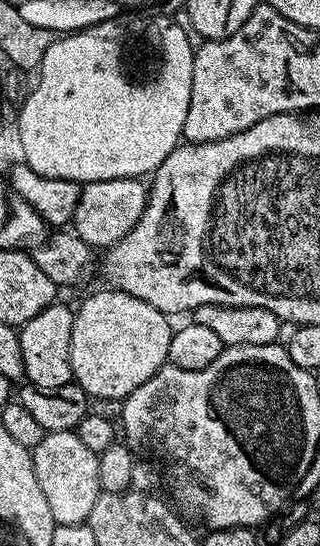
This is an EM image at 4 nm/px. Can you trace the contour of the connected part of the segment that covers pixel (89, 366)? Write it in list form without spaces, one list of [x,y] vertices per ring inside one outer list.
[[[104,288],[99,290],[98,293],[91,294],[81,306],[76,306],[73,315],[73,330],[71,331],[71,371],[73,372],[73,381],[83,386],[90,398],[120,401],[129,397],[131,391],[135,391],[135,387],[143,387],[143,383],[147,383],[147,379],[151,379],[151,375],[155,375],[155,371],[159,371],[162,365],[168,362],[174,326],[169,325],[170,318],[166,314],[160,313],[155,307],[151,307],[151,303],[143,303],[143,299],[135,299],[135,295],[127,295],[121,289]]]

